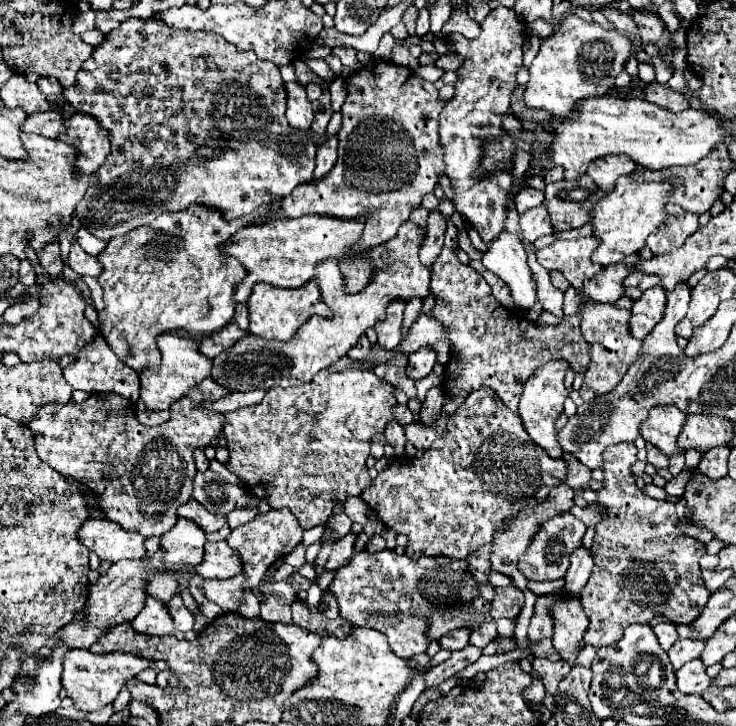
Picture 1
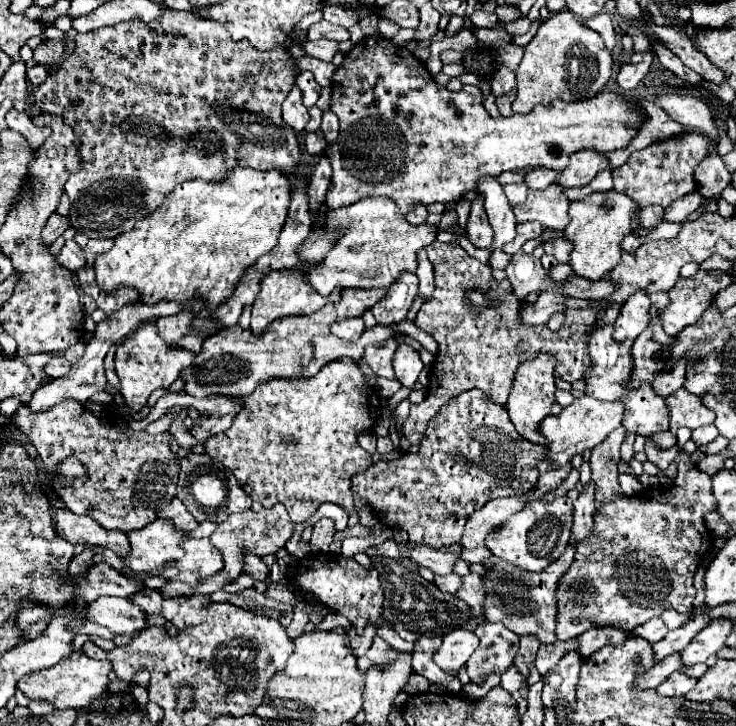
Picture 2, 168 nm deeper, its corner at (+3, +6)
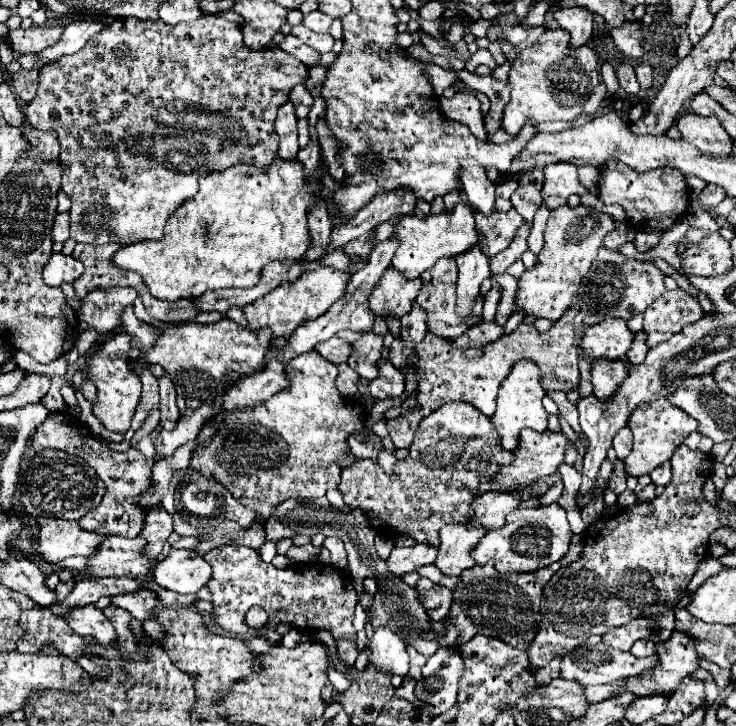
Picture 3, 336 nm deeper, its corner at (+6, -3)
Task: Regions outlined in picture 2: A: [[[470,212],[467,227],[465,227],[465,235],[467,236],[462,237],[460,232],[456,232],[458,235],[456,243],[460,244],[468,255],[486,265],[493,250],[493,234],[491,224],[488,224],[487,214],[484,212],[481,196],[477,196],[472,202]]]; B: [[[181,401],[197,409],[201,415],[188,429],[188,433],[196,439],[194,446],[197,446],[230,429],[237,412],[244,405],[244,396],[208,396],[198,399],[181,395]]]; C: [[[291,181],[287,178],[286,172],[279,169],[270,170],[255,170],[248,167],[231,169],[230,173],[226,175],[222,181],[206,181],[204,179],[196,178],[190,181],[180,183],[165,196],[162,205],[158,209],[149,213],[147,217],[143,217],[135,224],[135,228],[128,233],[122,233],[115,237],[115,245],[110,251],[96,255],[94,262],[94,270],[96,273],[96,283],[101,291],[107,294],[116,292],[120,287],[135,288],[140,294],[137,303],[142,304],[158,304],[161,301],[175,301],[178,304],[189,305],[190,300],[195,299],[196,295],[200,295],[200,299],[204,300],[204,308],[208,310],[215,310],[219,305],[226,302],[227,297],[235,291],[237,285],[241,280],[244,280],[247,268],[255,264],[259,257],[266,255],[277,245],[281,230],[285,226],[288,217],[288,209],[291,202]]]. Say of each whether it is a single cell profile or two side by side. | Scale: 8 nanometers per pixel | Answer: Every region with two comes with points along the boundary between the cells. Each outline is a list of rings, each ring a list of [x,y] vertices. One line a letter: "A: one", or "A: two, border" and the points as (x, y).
A: two, border (466, 236), (478, 248), (491, 248)
B: one
C: one

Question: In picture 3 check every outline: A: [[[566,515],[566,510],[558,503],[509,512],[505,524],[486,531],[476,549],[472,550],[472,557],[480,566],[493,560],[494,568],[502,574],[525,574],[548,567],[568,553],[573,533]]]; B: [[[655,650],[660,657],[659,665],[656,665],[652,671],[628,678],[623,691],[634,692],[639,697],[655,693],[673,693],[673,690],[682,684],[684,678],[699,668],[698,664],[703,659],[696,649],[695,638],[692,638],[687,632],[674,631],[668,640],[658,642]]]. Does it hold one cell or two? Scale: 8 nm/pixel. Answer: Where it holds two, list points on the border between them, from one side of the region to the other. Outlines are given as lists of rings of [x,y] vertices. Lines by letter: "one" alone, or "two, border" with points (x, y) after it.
A: one
B: one

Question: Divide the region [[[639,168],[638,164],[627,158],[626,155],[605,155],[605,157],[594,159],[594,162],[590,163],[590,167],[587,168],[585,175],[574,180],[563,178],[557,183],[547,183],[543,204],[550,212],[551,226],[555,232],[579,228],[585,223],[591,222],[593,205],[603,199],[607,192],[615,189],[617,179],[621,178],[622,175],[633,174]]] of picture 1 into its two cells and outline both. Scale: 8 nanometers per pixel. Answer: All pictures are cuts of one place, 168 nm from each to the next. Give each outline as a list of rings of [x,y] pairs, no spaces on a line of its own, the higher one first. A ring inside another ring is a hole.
[[[605,155],[594,159],[585,175],[604,191],[611,192],[615,189],[617,179],[622,175],[633,174],[639,168],[638,164],[626,155]]]
[[[588,175],[574,180],[563,178],[557,183],[547,183],[545,187],[543,204],[550,212],[555,232],[579,228],[591,222],[593,205],[607,195]]]

